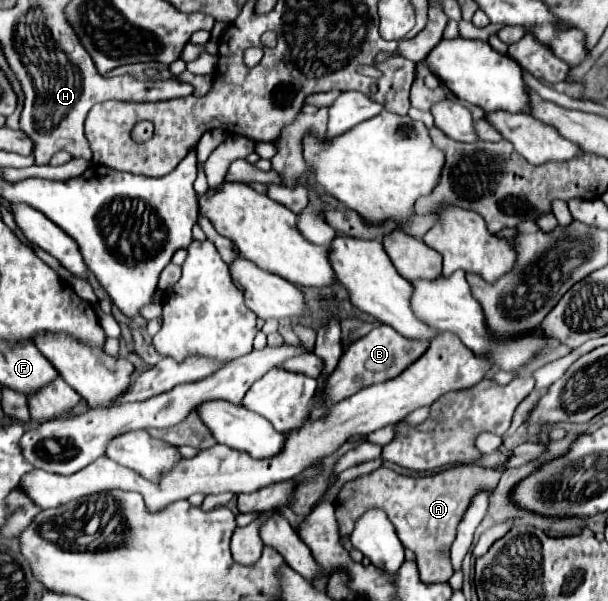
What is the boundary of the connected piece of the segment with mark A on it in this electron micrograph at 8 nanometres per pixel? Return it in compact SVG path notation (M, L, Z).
M458 464L422 478L402 476L394 470L378 468L370 474L346 482L340 488L336 496L338 532L344 538L350 536L350 532L354 530L354 522L358 520L358 516L362 516L362 512L370 508L382 508L384 512L388 512L404 548L414 550L420 568L420 580L446 582L454 572L450 564L450 544L454 542L456 526L470 506L474 492L482 488L494 488L500 480L500 474L502 470L466 464Z

